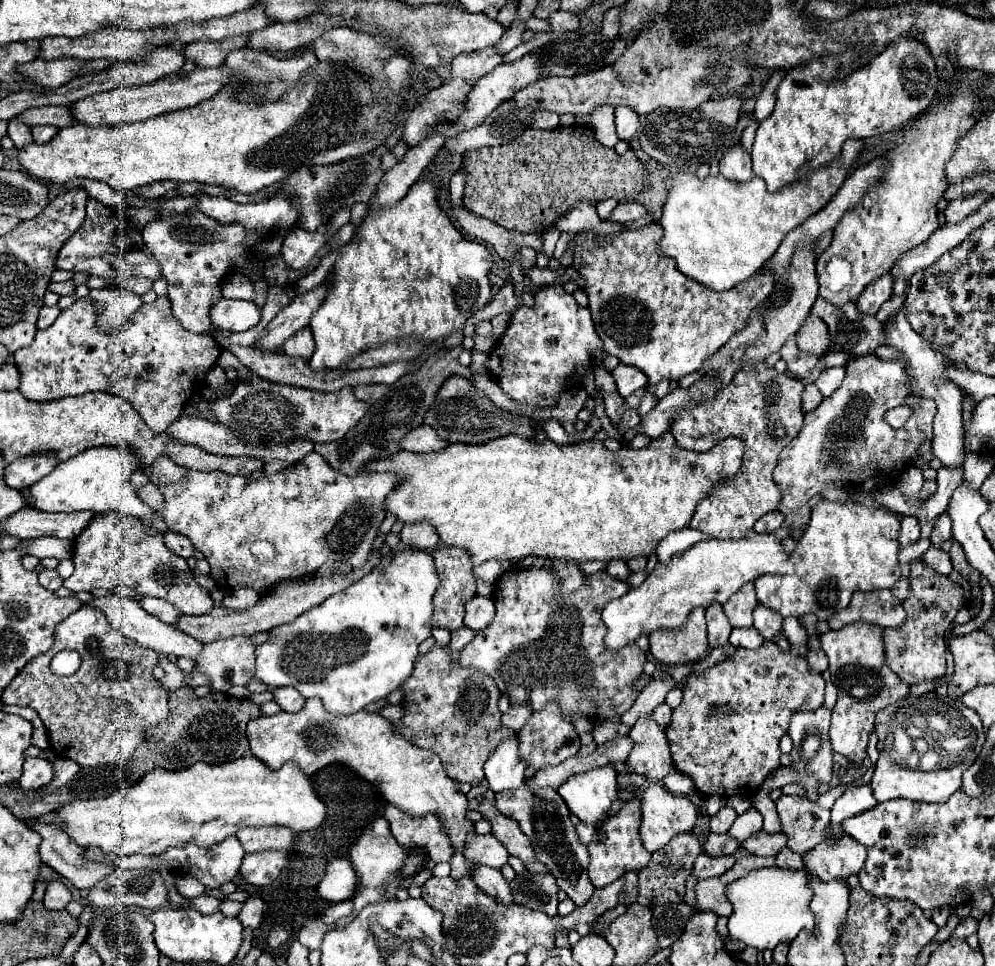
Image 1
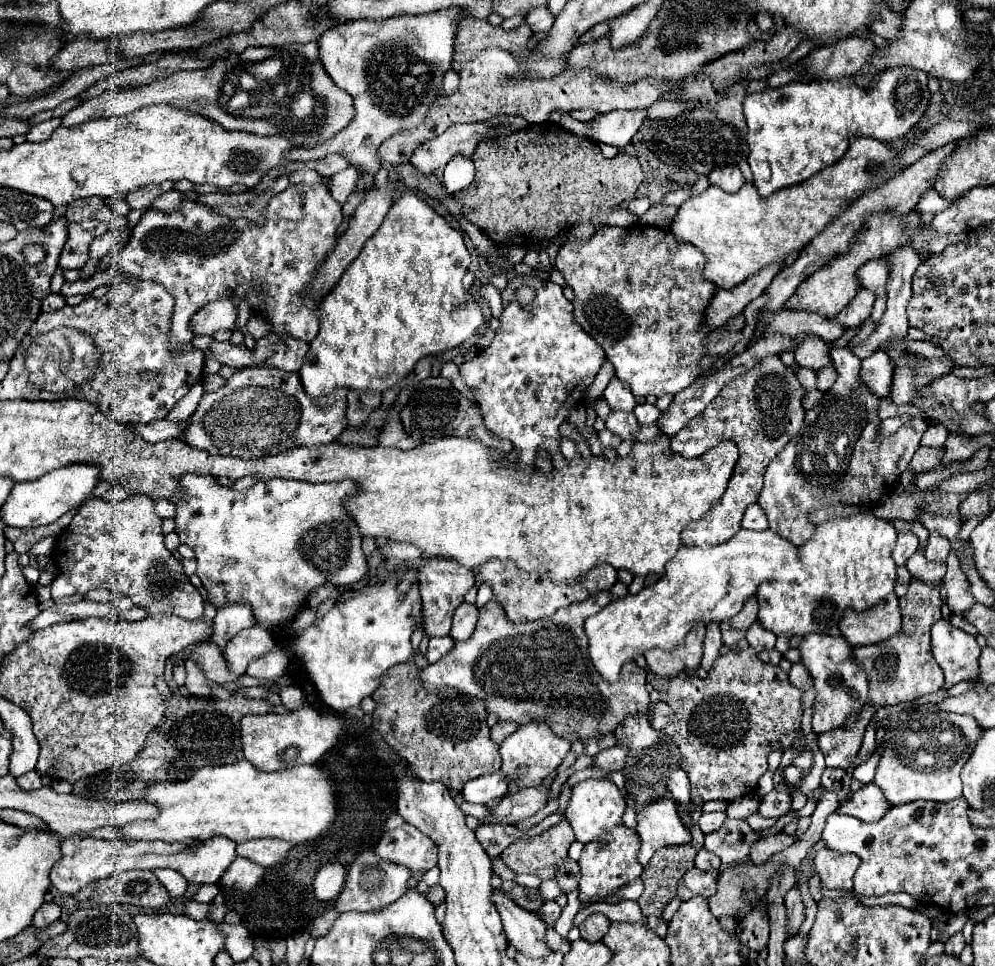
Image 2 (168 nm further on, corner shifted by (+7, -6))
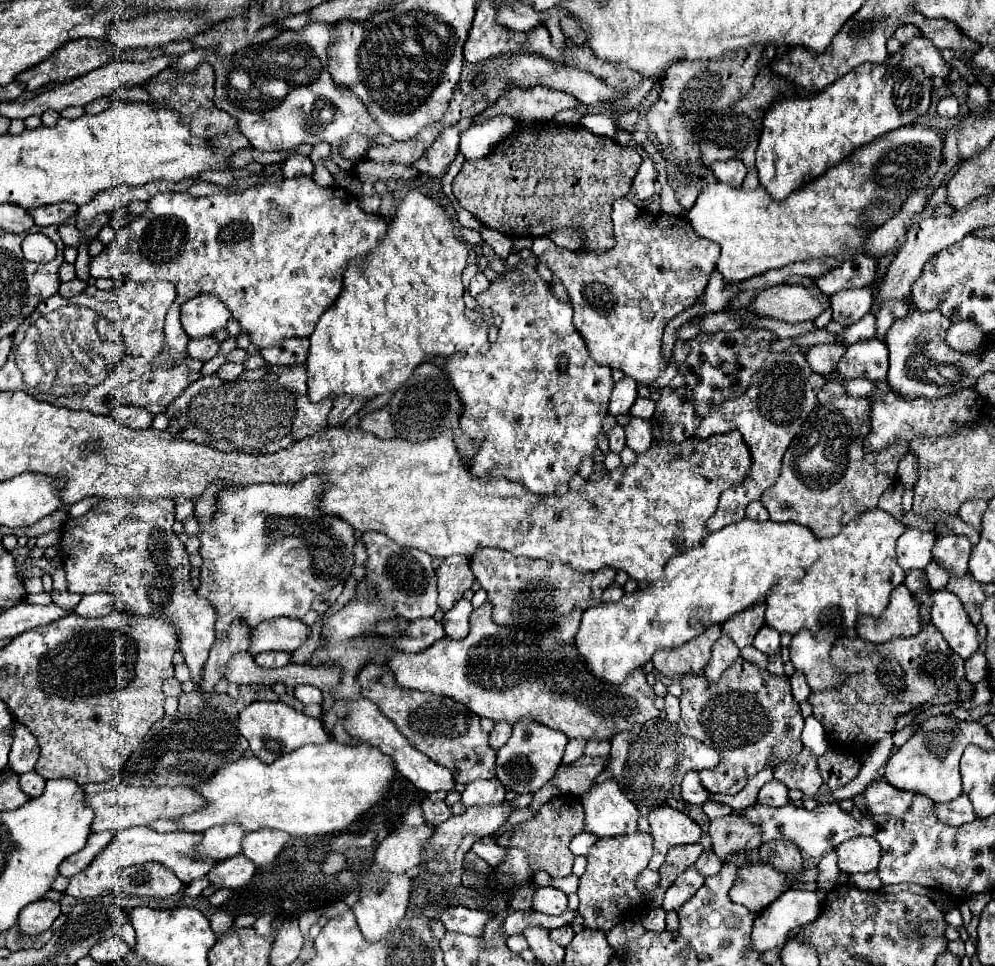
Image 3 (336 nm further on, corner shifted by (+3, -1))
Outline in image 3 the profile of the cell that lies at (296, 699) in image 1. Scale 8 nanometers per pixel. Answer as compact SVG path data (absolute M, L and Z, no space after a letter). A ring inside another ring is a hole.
M296 686L294 696L302 704L320 704L322 702L322 690L316 686Z

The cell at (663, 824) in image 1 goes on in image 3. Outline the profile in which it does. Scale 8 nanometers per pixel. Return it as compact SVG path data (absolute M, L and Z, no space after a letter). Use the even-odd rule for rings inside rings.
M666 804L654 808L648 814L648 822L650 822L650 834L654 838L654 854L648 864L650 870L658 870L662 866L664 856L672 846L698 842L702 836L700 826L694 820L690 820L686 814Z

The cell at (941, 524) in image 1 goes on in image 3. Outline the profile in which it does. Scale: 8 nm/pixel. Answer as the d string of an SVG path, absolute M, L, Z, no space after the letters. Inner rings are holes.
M938 536L932 548L932 558L950 572L950 576L962 576L968 572L970 542L964 536Z

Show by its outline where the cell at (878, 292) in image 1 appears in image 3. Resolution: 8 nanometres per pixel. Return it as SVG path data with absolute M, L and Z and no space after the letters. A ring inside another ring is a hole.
M856 288L856 290L842 290L830 298L832 304L832 320L850 326L856 324L862 316L866 316L872 308L872 290L870 288Z

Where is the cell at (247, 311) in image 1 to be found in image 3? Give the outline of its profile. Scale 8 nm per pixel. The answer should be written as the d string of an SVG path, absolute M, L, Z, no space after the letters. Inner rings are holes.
M202 294L188 300L182 306L182 314L180 314L182 328L190 338L214 334L218 328L224 328L230 318L232 314L226 308L226 304L210 294Z

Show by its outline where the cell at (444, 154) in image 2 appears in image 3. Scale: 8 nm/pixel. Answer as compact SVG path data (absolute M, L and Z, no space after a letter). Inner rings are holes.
M446 126L440 136L434 140L434 144L418 158L412 166L428 176L440 176L446 172L446 168L454 162L458 154L458 140L460 140L460 130L458 126Z

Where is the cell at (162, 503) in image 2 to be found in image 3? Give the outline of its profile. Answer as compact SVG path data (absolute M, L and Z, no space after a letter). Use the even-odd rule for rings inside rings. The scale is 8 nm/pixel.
M176 498L174 500L174 504L176 504L176 520L184 520L184 518L188 518L188 516L192 516L194 514L194 502L192 500L184 500L184 498Z

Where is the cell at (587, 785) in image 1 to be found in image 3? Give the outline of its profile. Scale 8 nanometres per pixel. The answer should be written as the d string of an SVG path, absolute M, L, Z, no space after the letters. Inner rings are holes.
M614 780L594 782L590 790L582 794L582 808L584 832L598 838L636 832L638 810Z

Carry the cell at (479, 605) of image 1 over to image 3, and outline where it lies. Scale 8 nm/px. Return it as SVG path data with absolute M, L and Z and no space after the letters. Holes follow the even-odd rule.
M458 600L454 604L454 608L450 612L444 614L442 618L442 626L446 630L446 636L448 638L454 638L454 640L462 640L468 636L468 620L470 620L470 614L472 614L472 604L468 600Z

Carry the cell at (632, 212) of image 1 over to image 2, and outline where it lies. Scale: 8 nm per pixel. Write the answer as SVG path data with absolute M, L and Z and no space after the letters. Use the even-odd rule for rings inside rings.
M636 197L636 199L632 199L630 203L628 203L628 211L630 213L634 213L636 217L642 217L648 209L650 209L650 201L648 201L648 197Z

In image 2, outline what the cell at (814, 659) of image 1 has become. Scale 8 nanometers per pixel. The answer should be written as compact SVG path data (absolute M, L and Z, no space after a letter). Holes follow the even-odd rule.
M794 663L792 669L790 669L790 673L788 673L788 677L790 677L790 683L792 683L794 687L798 687L798 689L802 689L802 691L812 689L812 679L810 679L810 675L806 673L806 669L804 669L802 663Z

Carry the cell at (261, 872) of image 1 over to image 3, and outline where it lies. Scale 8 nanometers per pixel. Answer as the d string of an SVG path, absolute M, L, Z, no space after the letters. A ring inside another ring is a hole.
M236 854L234 858L216 864L208 872L208 880L216 888L242 888L252 880L254 872L256 872L256 864L248 860L244 854Z

